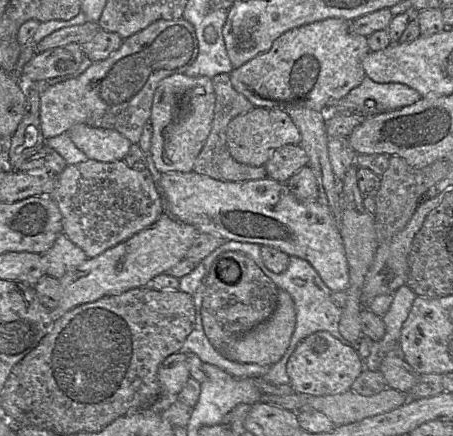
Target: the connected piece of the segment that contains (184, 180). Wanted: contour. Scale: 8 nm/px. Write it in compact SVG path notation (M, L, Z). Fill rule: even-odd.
M195 171L162 173L158 189L163 197L164 212L180 222L194 226L199 233L216 235L225 241L239 241L269 246L290 257L306 260L316 270L332 292L346 292L349 285L349 265L339 223L319 200L299 201L286 183L270 178L248 181L220 181Z

